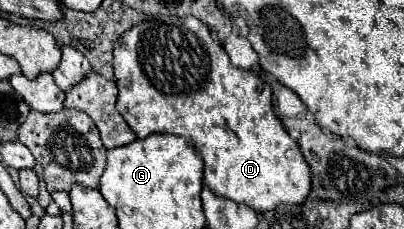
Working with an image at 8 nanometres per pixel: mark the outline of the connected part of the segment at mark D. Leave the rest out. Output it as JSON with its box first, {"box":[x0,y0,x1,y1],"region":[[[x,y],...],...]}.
{"box":[114,16,312,212],"region":[[[158,16],[158,18],[150,18],[150,22],[142,22],[134,28],[130,28],[128,32],[124,32],[124,36],[120,36],[120,40],[116,42],[114,48],[114,74],[116,74],[116,84],[118,84],[118,102],[116,108],[122,114],[122,118],[126,120],[128,126],[132,126],[132,130],[138,134],[138,138],[146,138],[154,132],[166,132],[166,134],[176,134],[182,138],[192,140],[194,148],[198,150],[198,154],[204,160],[204,184],[216,194],[216,196],[224,196],[228,200],[234,200],[238,204],[246,204],[250,208],[254,208],[256,212],[268,212],[272,208],[276,208],[278,204],[304,204],[310,192],[310,184],[312,184],[312,176],[310,176],[310,166],[306,164],[306,160],[302,158],[302,152],[298,148],[298,144],[288,136],[286,128],[282,126],[282,122],[276,118],[274,108],[272,108],[272,90],[268,84],[264,84],[254,72],[244,70],[244,68],[236,68],[226,50],[220,46],[218,40],[212,38],[210,28],[200,22],[194,16],[186,16],[186,18],[174,18],[174,16]]]}

